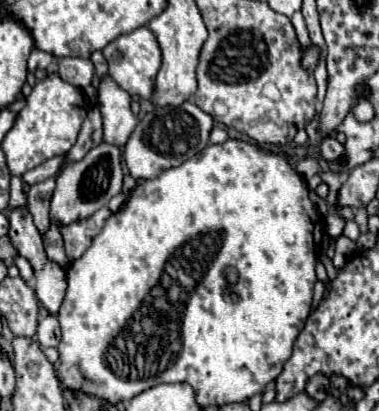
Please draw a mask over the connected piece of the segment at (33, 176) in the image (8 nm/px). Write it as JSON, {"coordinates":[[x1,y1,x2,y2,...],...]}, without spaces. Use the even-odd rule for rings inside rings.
{"coordinates":[[59,155,59,157,51,157,51,159,47,159,45,163,41,163,39,167,27,171,27,173,23,175,23,181,25,181,27,185,33,185,33,183,39,183,39,181,45,181,45,179,53,177,53,175,63,167,63,161,65,161,63,155]]}

